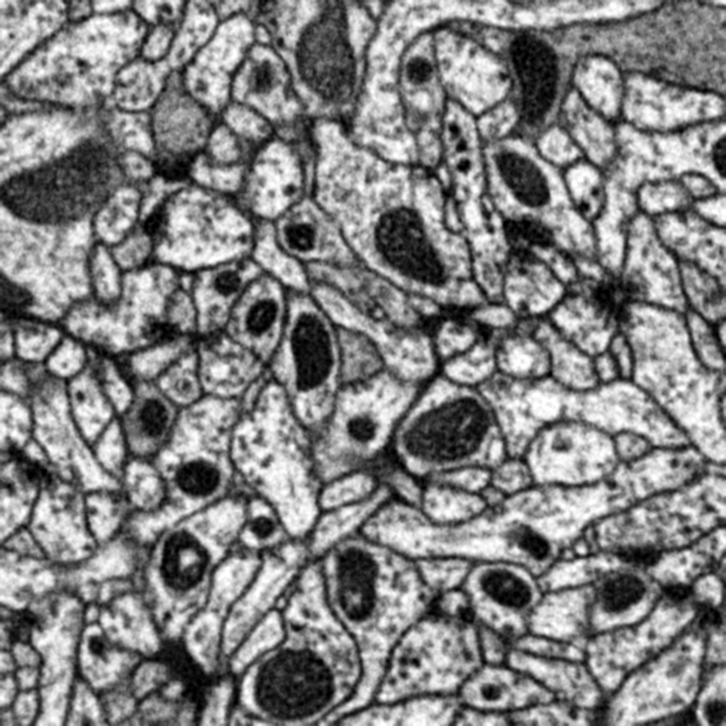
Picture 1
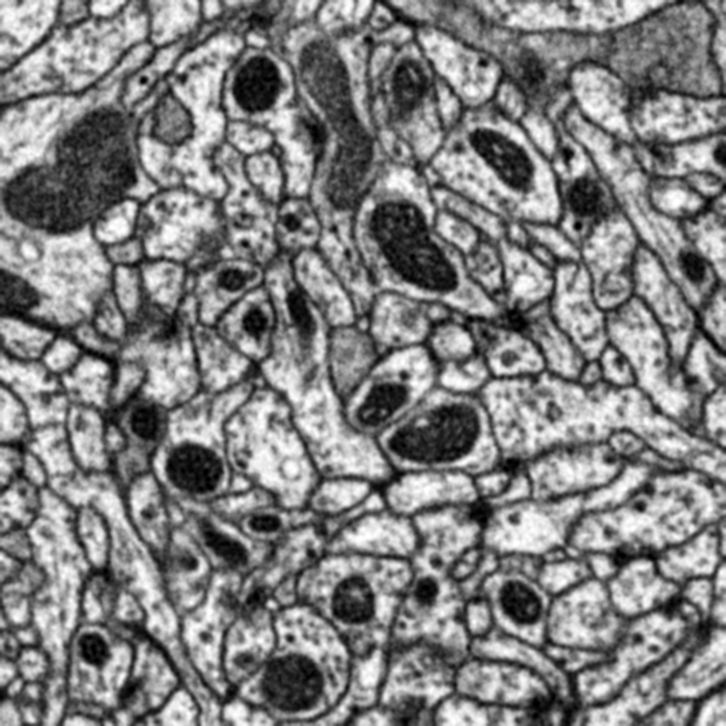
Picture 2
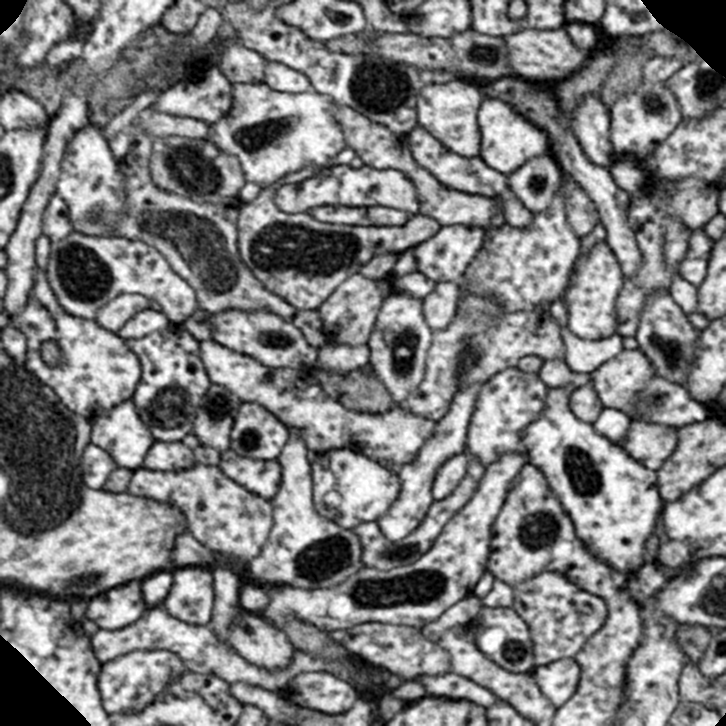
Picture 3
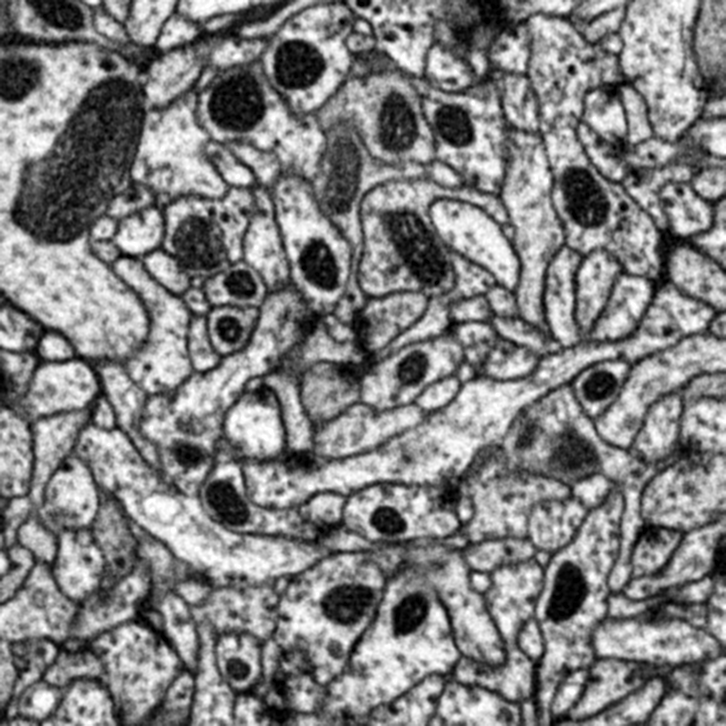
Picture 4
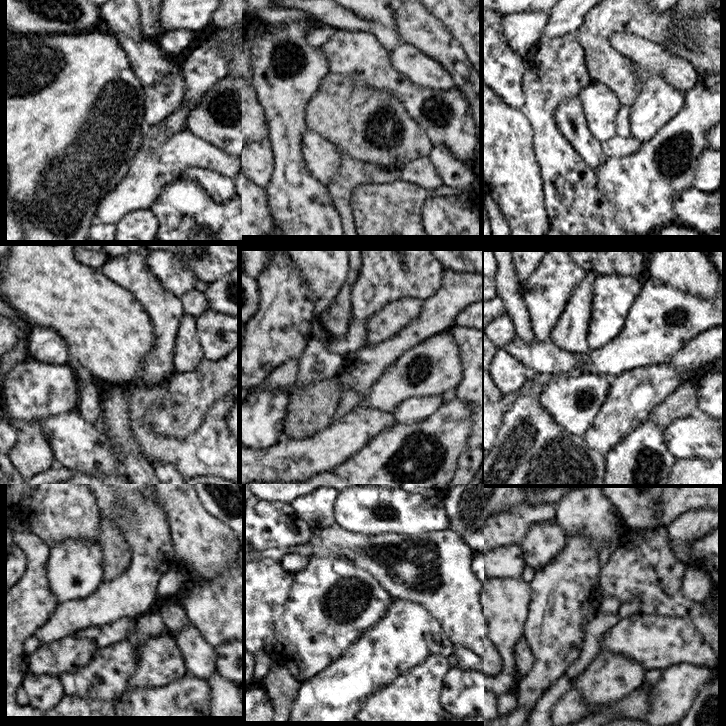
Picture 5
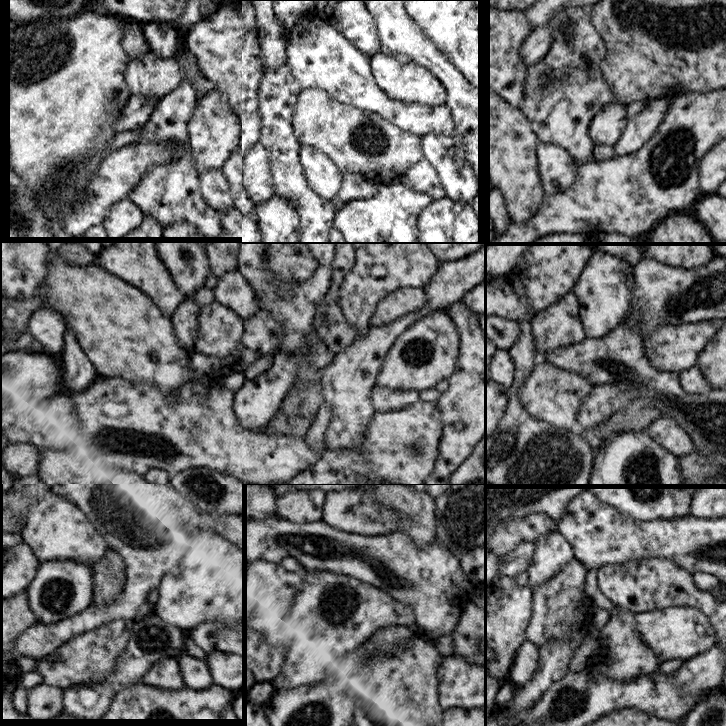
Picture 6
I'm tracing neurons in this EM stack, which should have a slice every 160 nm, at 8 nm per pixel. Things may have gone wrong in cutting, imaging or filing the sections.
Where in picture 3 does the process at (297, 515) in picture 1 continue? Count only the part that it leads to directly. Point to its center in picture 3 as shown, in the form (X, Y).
(356, 488)

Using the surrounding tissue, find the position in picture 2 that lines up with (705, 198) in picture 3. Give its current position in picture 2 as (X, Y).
(710, 518)

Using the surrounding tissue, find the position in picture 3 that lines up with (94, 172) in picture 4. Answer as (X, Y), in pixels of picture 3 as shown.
(43, 445)

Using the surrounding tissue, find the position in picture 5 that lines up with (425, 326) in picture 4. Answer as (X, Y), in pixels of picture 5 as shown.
(422, 334)

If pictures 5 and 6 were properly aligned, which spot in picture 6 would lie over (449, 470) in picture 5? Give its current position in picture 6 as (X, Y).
(446, 459)

